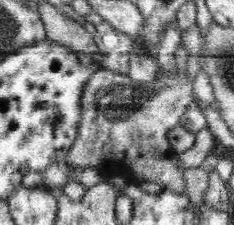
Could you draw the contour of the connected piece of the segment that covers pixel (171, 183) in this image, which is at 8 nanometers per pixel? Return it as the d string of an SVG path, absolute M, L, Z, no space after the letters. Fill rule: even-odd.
M182 41L174 53L177 63L177 73L172 75L160 69L151 83L140 83L132 80L129 75L122 75L116 71L99 66L90 76L82 90L82 117L78 124L78 133L74 145L67 150L65 164L72 166L79 178L91 170L100 172L106 179L111 176L125 176L130 181L144 179L161 185L161 190L171 190L182 193L184 191L185 170L178 168L178 152L169 142L169 133L184 120L184 114L195 103L194 81L186 77L187 50Z

